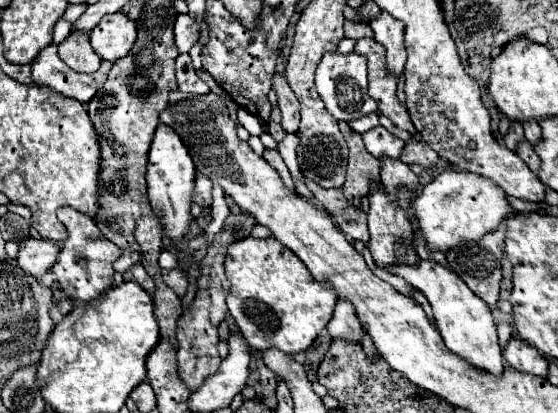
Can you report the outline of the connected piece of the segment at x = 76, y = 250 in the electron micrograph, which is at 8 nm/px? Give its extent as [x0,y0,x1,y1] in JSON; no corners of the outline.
[50,206,122,302]

